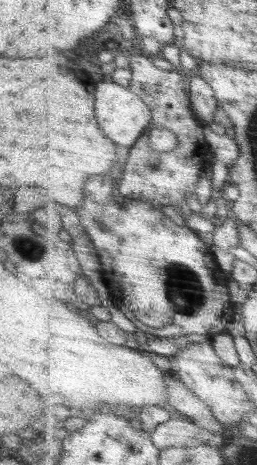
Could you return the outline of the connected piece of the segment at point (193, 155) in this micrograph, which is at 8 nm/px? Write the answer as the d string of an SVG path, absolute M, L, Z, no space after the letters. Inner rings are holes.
M131 52L131 66L134 72L134 80L130 90L139 95L150 104L153 110L153 126L169 128L179 135L179 146L171 152L163 152L151 146L151 136L145 133L133 148L125 164L125 174L120 184L122 197L138 197L144 200L157 200L163 205L187 203L191 198L197 197L195 186L203 174L212 170L211 142L207 140L204 122L195 115L196 110L189 97L191 81L183 78L186 75L181 70L161 70L153 64L153 58ZM190 188L192 197L185 195L185 189Z

